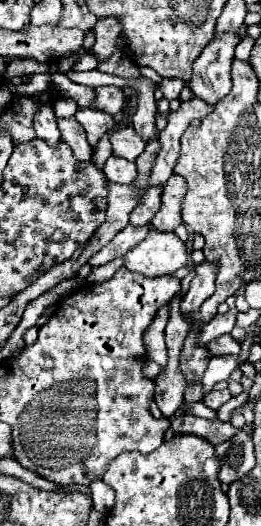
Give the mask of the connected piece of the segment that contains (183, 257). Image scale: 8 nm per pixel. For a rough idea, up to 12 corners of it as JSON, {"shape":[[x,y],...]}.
{"shape":[[151,227],[125,253],[125,267],[145,277],[171,275],[187,265],[175,233]]}

